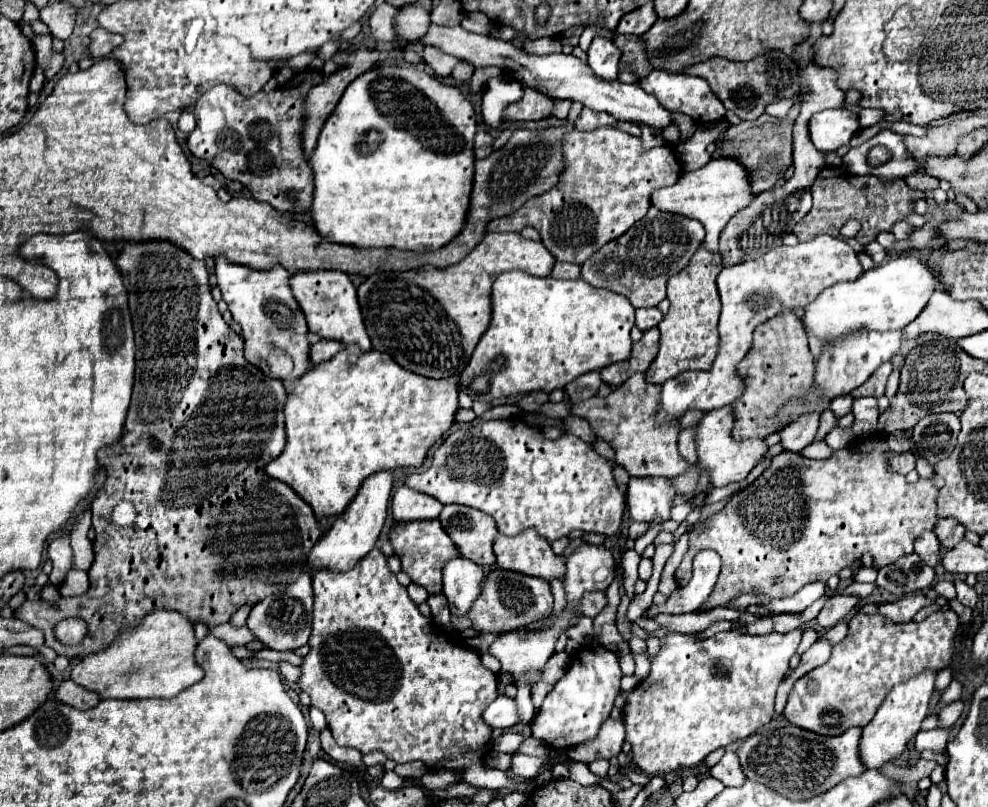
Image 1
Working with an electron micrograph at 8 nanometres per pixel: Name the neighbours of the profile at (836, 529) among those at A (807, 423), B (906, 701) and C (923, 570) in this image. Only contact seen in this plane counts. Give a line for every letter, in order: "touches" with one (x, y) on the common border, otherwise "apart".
A: touches (793, 451)
B: apart
C: touches (895, 560)

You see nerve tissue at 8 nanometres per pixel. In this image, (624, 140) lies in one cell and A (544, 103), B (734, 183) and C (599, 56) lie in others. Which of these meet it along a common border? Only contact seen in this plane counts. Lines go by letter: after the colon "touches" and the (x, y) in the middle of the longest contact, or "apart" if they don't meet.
A: apart
B: touches (661, 187)
C: apart

